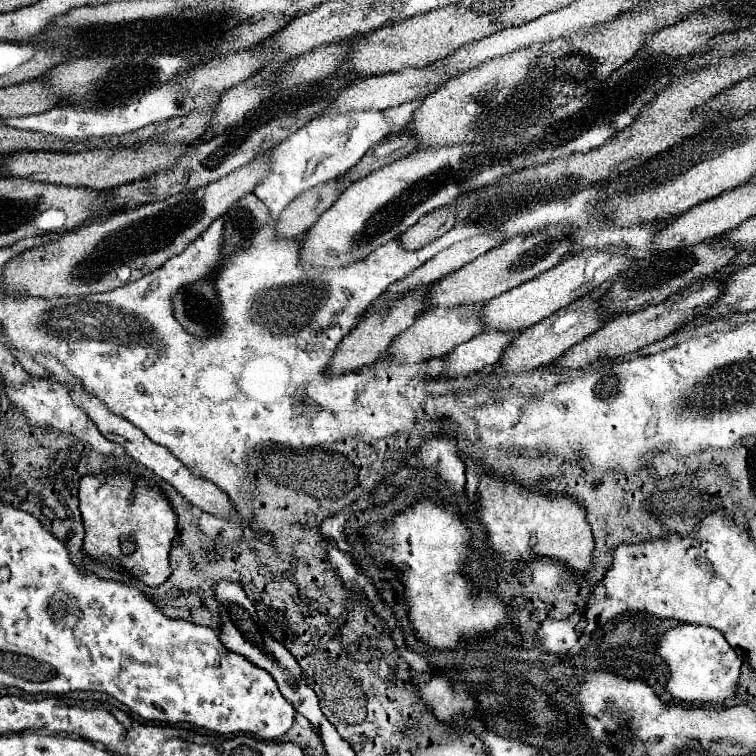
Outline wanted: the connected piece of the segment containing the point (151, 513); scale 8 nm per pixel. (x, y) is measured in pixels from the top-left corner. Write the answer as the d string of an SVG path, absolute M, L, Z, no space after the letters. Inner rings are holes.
M83 476L81 486L79 486L79 510L83 516L83 526L85 526L85 538L83 538L83 554L89 556L89 560L95 560L99 564L119 571L129 571L137 580L143 584L155 588L161 586L169 574L169 550L171 550L171 540L177 534L177 516L173 508L169 506L167 498L161 494L161 490L149 482L149 480L139 480L139 486L135 478L131 476ZM121 538L133 540L135 542L135 552L133 554L123 554L120 547Z

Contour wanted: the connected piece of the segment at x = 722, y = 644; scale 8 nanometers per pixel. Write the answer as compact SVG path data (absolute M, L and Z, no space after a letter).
M681 624L661 634L659 640L661 646L657 646L655 652L669 664L669 672L671 672L665 690L675 700L723 702L725 698L733 698L743 662L735 654L735 650L727 644L721 632L707 626Z

